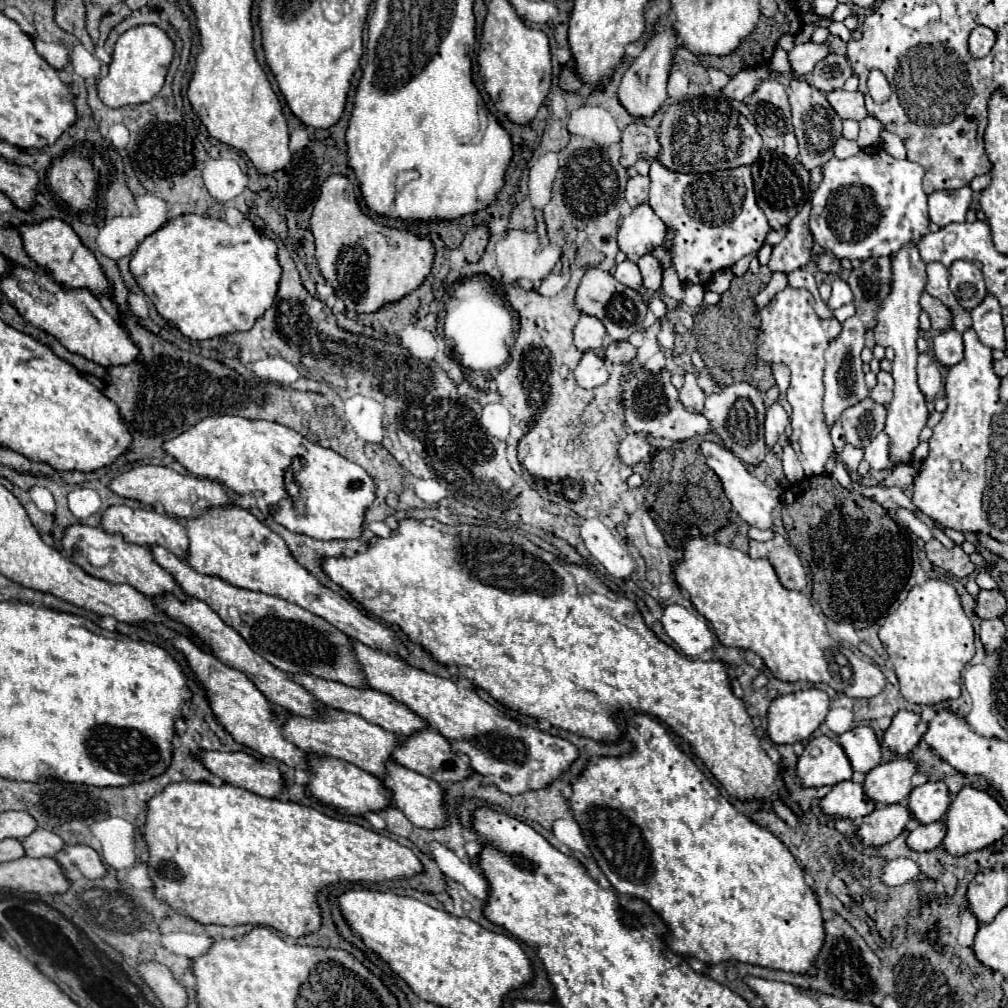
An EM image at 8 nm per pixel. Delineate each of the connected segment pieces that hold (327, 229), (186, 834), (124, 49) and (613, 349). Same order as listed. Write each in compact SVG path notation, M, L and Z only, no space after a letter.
M333 174L323 182L321 196L313 208L311 230L321 274L335 288L347 310L377 312L385 302L397 302L415 290L431 272L433 242L427 236L371 220L359 208L355 186L347 176Z
M179 782L179 784L169 784L159 796L153 796L147 804L147 822L145 822L145 842L149 846L149 876L155 884L155 896L163 902L167 902L171 908L191 916L193 920L201 922L201 924L219 924L219 926L237 926L237 924L253 924L253 926L271 926L277 932L291 936L291 938L299 938L299 936L307 936L313 934L321 928L323 924L323 914L319 908L319 892L323 888L327 888L329 884L337 884L337 882L383 882L383 880L401 880L401 878L413 878L417 874L423 872L423 864L419 862L419 858L405 846L397 844L395 840L381 836L369 828L363 828L361 824L353 824L353 822L343 822L337 818L329 818L323 812L311 808L311 806L303 806L303 804L295 804L295 802L283 802L283 800L269 800L263 796L257 796L245 788L237 788L231 784L223 784L223 786L213 786L207 782Z
M137 26L127 30L125 34L119 36L113 48L109 74L97 82L101 100L111 108L149 102L163 88L173 56L175 56L175 42L159 26Z
M609 342L605 346L605 358L613 364L629 364L635 358L635 346L631 342Z

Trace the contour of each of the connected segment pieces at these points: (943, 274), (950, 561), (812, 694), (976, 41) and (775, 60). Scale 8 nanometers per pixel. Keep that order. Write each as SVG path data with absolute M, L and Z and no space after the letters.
M941 262L927 264L927 294L939 298L943 304L947 304L951 310L957 310L959 304L955 296L949 290L949 268Z
M931 540L925 544L925 550L927 550L927 556L929 560L943 568L945 572L951 572L959 578L965 578L965 576L971 576L975 572L975 566L973 562L969 560L969 556L961 550L961 546L955 546L953 550L947 550L943 548L943 544L939 540Z
M807 688L807 690L801 690L801 692L779 696L771 702L769 714L767 714L769 738L775 744L805 742L819 728L819 724L825 720L827 712L829 712L829 696L821 688Z
M973 30L969 38L969 52L975 58L983 58L995 44L995 34L991 30Z
M777 48L775 50L775 56L771 58L771 68L777 70L777 72L789 72L791 70L791 64L789 64L789 56L783 48Z

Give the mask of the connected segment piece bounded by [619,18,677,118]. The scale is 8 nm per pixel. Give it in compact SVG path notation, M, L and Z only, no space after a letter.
M657 18L649 42L645 44L643 52L635 58L635 62L627 68L619 84L619 102L627 108L629 114L645 116L645 118L653 116L661 108L661 104L667 100L665 84L673 66L675 50L677 50L677 34L673 26L667 22L667 18Z

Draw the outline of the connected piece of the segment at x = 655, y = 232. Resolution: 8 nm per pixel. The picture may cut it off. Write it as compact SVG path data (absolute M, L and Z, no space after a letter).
M647 202L635 206L633 212L621 220L617 232L619 250L625 252L631 262L651 254L663 242L663 238L665 224Z

